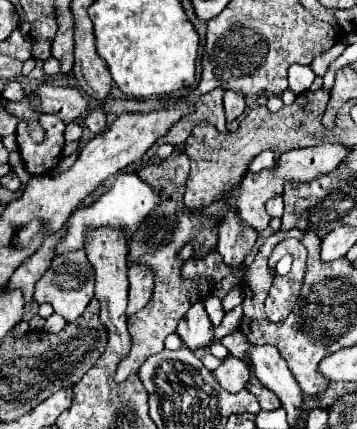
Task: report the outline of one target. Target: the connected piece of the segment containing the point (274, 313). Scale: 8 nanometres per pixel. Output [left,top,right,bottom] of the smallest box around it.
[265,238,307,322]

